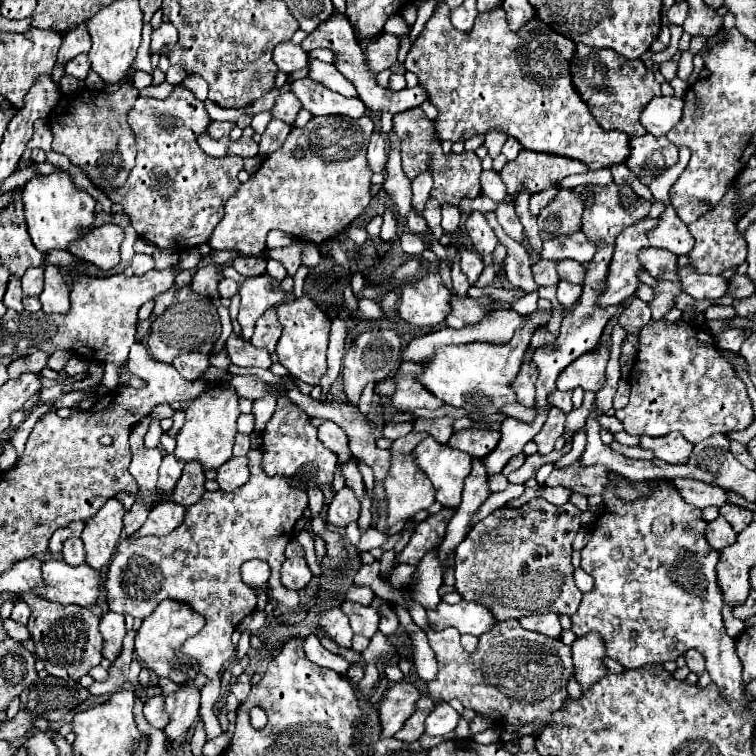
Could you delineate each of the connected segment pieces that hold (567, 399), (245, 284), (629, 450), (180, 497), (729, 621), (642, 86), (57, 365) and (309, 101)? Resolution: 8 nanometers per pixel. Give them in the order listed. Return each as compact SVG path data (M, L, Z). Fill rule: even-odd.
M554 391L552 397L548 397L548 401L550 401L552 407L564 409L566 415L574 409L574 407L572 407L572 391L566 391L566 393L562 393L562 391Z
M268 273L244 279L238 289L240 295L240 313L238 313L238 323L242 327L244 339L252 337L254 331L254 321L268 309L268 307L278 307L284 299L286 293L280 287L280 281L272 279Z
M613 441L609 446L612 450L626 455L626 457L630 457L630 459L648 459L648 461L652 461L652 459L654 459L652 451L646 451L646 449L642 449L640 445L626 446Z
M196 461L189 462L185 465L170 499L178 505L190 507L192 503L200 501L200 497L204 493L205 482L205 473L201 465Z
M724 607L722 617L724 617L724 627L726 627L726 633L728 633L732 639L734 639L734 637L738 637L738 635L744 631L744 623L742 623L740 619L736 619L728 607Z
M576 45L576 53L570 61L570 75L572 85L602 129L618 129L630 137L642 137L648 133L640 123L640 113L654 97L660 97L662 91L654 71L648 69L642 61L624 59L614 49Z
M56 351L56 353L52 353L50 357L48 357L48 367L52 369L52 371L62 371L64 369L64 365L68 363L68 357L70 357L70 353L68 351Z
M296 79L290 85L290 91L312 115L350 115L352 119L356 119L366 111L360 99L346 99L312 79Z

